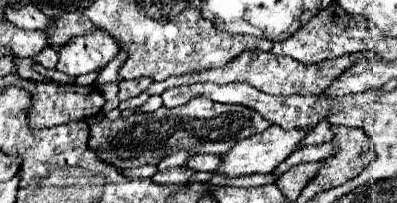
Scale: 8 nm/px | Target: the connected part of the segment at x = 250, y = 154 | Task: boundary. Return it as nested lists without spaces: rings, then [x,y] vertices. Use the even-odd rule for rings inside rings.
[[[269,126],[269,130],[261,132],[261,134],[253,134],[253,138],[245,138],[245,142],[239,142],[237,146],[233,146],[233,150],[229,150],[229,154],[223,154],[223,164],[217,168],[217,172],[225,174],[225,176],[243,176],[243,174],[253,174],[253,172],[273,172],[289,154],[297,152],[303,144],[303,140],[307,138],[311,130],[303,128],[303,130],[283,130],[279,126]]]

